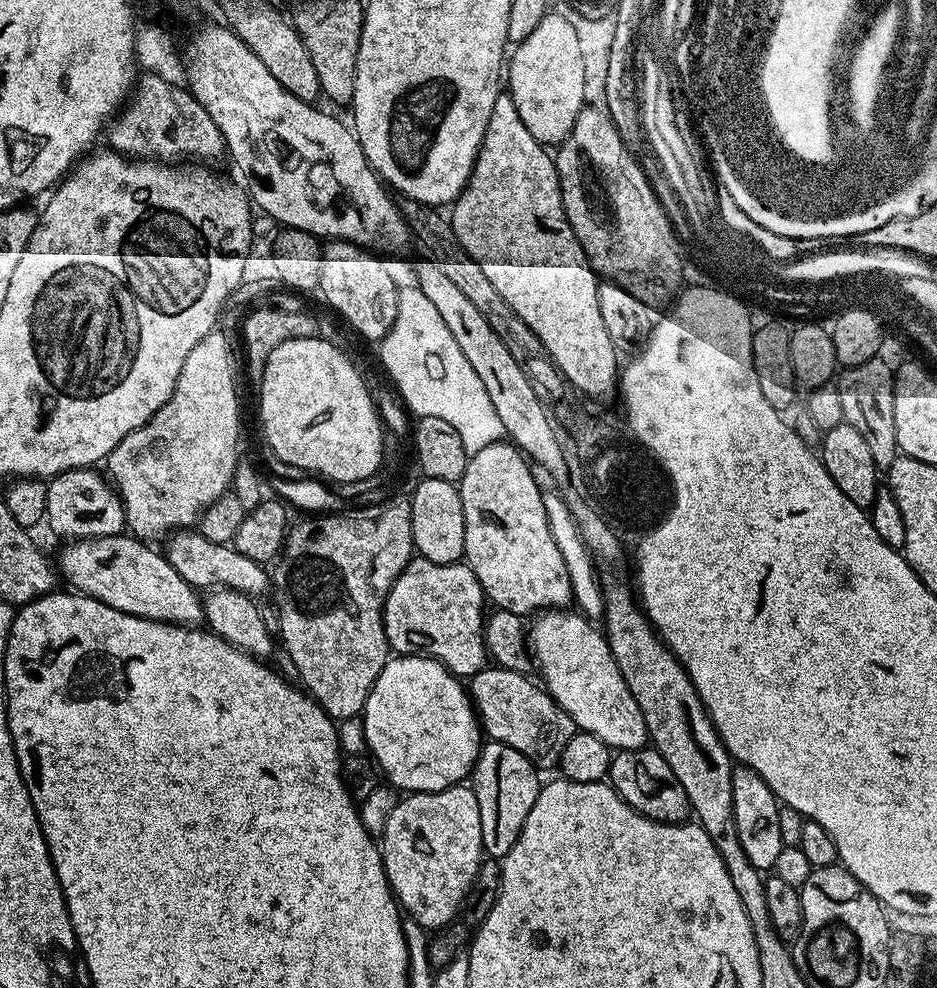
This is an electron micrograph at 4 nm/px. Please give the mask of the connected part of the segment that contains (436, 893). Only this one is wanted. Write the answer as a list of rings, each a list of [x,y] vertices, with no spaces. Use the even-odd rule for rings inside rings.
[[[463,783],[454,784],[451,788],[443,788],[437,792],[413,792],[397,799],[396,805],[385,820],[385,830],[378,837],[378,847],[380,849],[380,861],[384,864],[384,873],[388,879],[388,886],[392,890],[392,895],[398,901],[399,907],[405,913],[409,912],[411,919],[420,924],[426,930],[440,930],[457,919],[456,911],[460,908],[460,903],[464,900],[464,895],[468,892],[468,887],[472,884],[472,879],[476,876],[476,871],[480,868],[480,856],[484,852],[482,842],[482,826],[480,825],[480,811],[478,810],[478,798],[471,787]]]

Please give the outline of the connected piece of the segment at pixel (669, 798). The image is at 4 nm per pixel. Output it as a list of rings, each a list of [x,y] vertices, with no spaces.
[[[645,746],[617,751],[613,755],[612,765],[608,767],[606,780],[607,783],[611,784],[612,789],[619,794],[620,799],[624,800],[634,812],[647,817],[651,821],[680,822],[685,819],[683,818],[684,815],[689,815],[690,805],[686,798],[686,790],[682,790],[674,770],[670,770],[666,758],[661,752],[656,751],[655,747]]]

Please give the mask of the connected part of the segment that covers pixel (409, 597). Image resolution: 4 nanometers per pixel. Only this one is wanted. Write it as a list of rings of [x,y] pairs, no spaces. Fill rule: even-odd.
[[[413,558],[396,577],[384,599],[384,633],[388,647],[396,654],[423,654],[435,658],[453,676],[471,678],[486,666],[486,616],[480,613],[484,604],[484,590],[468,563],[435,564]]]

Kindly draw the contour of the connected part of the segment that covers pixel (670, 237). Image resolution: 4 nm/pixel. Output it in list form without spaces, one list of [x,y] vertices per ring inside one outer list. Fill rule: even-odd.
[[[585,106],[568,137],[555,149],[556,173],[566,218],[588,263],[605,281],[622,286],[644,304],[660,306],[663,300],[671,301],[677,295],[684,264],[680,261],[680,244],[676,241],[678,233],[660,205],[651,179],[647,175],[644,177],[639,162],[631,154],[605,109]]]

